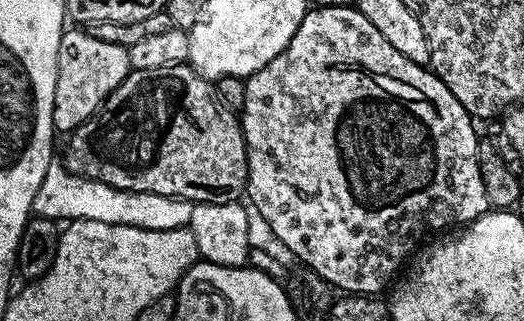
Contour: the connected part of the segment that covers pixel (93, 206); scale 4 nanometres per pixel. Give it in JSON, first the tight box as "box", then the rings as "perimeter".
{"box":[31,161,193,231],"perimeter":[[[53,161],[49,165],[37,189],[31,209],[35,215],[44,215],[56,221],[88,219],[105,221],[109,225],[129,225],[154,231],[187,227],[193,217],[193,206],[186,199],[175,199],[171,195],[144,195],[141,191],[113,189],[104,183],[74,175],[59,161]]]}

